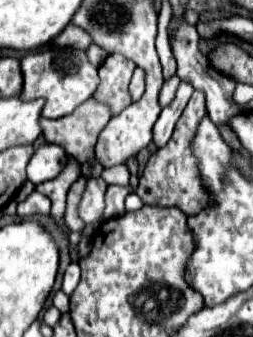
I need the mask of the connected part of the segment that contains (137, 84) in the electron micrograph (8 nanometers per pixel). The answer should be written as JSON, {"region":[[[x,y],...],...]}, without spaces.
{"region":[[[135,69],[133,77],[131,77],[131,85],[129,85],[129,93],[131,93],[131,103],[139,101],[141,95],[145,91],[145,81],[143,81],[143,71]]]}

